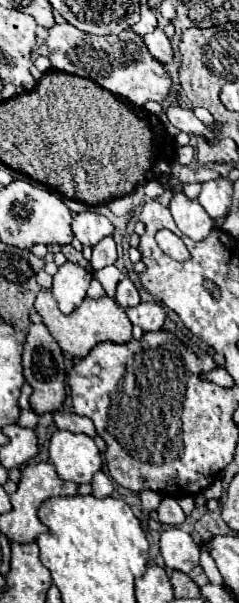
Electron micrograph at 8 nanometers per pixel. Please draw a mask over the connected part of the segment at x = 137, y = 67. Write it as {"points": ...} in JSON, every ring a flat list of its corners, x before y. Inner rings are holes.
{"points":[[64,23,64,25,54,25,48,33,50,35,46,47,52,69,86,77,98,83,102,89,110,91,112,95,128,99,138,107,144,107,148,101,162,103,168,99,172,91,170,75,166,73,162,63,152,57,142,37,136,35,132,29,126,29,118,35,90,35,90,33,82,33,70,23]]}

